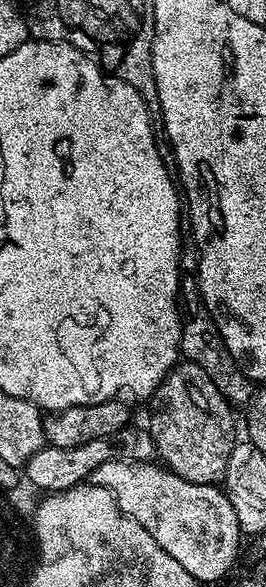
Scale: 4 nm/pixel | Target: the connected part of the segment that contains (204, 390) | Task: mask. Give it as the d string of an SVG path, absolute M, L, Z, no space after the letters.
M180 362L163 377L163 381L150 397L149 403L151 403L149 431L155 443L158 459L173 475L179 476L185 482L218 485L227 475L235 420L231 417L232 405L227 403L221 390L213 386L213 378L209 378L209 374L201 370L201 366L190 362Z

